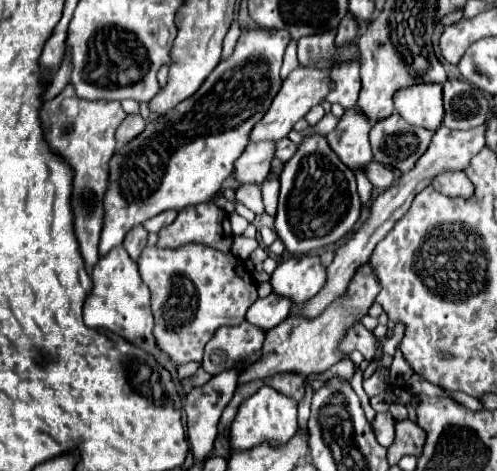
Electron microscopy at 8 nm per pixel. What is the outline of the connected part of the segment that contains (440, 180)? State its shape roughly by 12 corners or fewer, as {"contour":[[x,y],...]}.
{"contour":[[445,170],[433,188],[445,196],[471,196],[471,180],[461,170]]}

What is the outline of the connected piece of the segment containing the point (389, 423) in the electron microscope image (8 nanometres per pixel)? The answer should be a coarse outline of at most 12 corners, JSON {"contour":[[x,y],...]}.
{"contour":[[379,412],[373,420],[377,442],[389,448],[395,440],[391,412]]}

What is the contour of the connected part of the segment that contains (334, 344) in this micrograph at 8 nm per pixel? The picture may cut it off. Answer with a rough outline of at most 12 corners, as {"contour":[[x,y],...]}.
{"contour":[[357,268],[317,318],[289,316],[267,332],[263,358],[239,384],[279,372],[325,372],[339,342],[379,294],[375,268]]}

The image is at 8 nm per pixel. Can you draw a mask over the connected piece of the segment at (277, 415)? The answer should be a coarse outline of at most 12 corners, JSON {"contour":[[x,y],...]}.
{"contour":[[263,386],[243,400],[231,448],[279,444],[297,430],[297,402]]}

